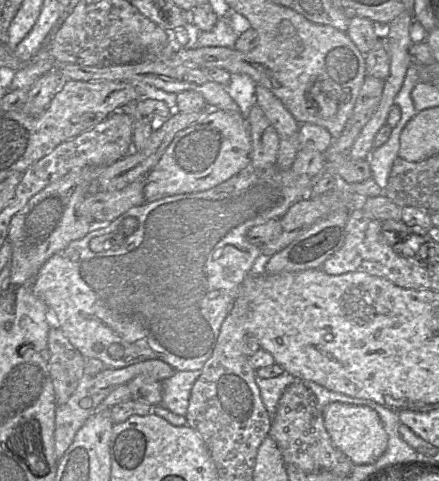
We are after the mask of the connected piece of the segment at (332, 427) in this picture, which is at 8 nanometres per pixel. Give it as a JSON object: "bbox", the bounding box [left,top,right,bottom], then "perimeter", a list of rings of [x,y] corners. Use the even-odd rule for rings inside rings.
{"bbox":[322,402,388,465],"perimeter":[[[333,402],[324,407],[322,416],[333,445],[343,452],[354,465],[373,464],[386,451],[388,435],[379,415],[372,408]]]}

